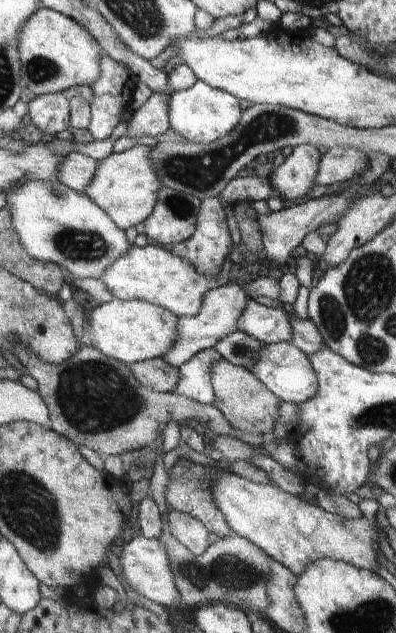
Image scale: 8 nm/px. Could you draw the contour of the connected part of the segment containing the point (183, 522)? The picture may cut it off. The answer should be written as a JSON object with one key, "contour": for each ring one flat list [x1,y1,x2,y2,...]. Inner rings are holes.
{"contour":[[176,509,169,510,167,526,171,535,193,555,203,555,210,546,208,543,208,530,199,520,188,513]]}

